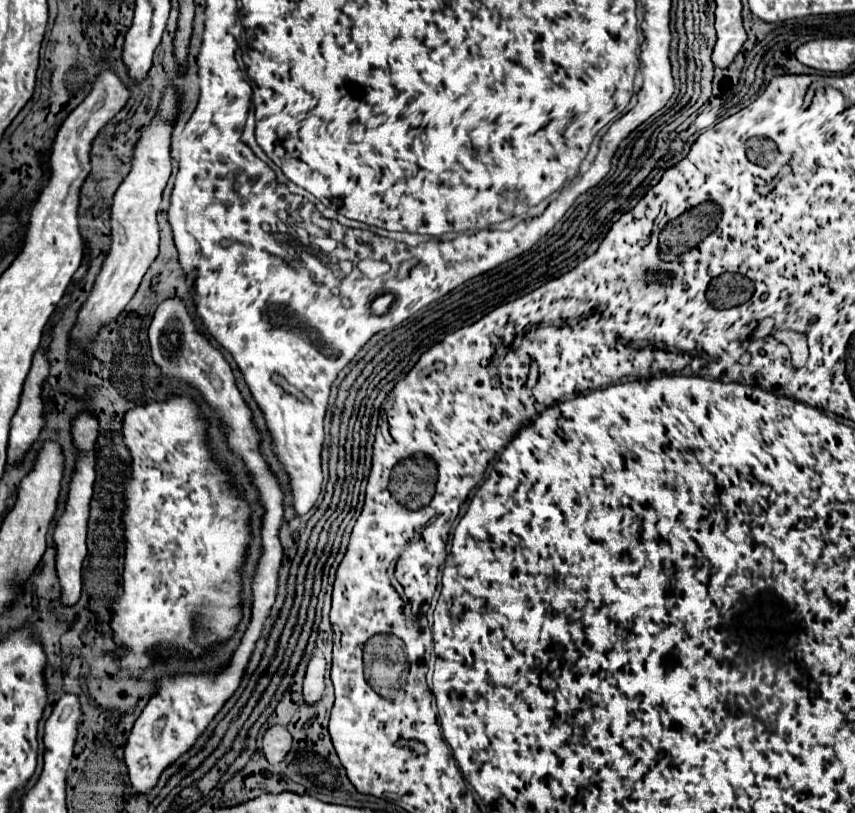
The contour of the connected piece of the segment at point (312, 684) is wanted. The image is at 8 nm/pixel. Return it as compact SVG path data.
M312 657L304 679L304 703L314 705L324 697L324 659Z

